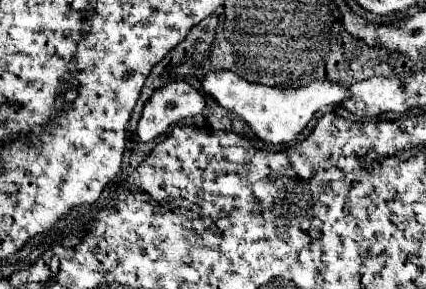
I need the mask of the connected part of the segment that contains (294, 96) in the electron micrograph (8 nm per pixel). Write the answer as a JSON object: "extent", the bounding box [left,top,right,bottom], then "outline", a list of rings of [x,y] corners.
{"extent":[201,71,349,145],"outline":[[[227,71],[209,73],[201,85],[203,93],[211,95],[221,107],[233,111],[239,119],[243,119],[263,143],[273,143],[273,145],[293,141],[307,127],[307,123],[311,121],[317,109],[321,109],[323,105],[337,105],[349,95],[349,89],[329,81],[323,83],[315,81],[299,89],[279,89],[279,87],[251,85],[249,81],[243,81],[241,77],[235,77],[235,73]]]}

